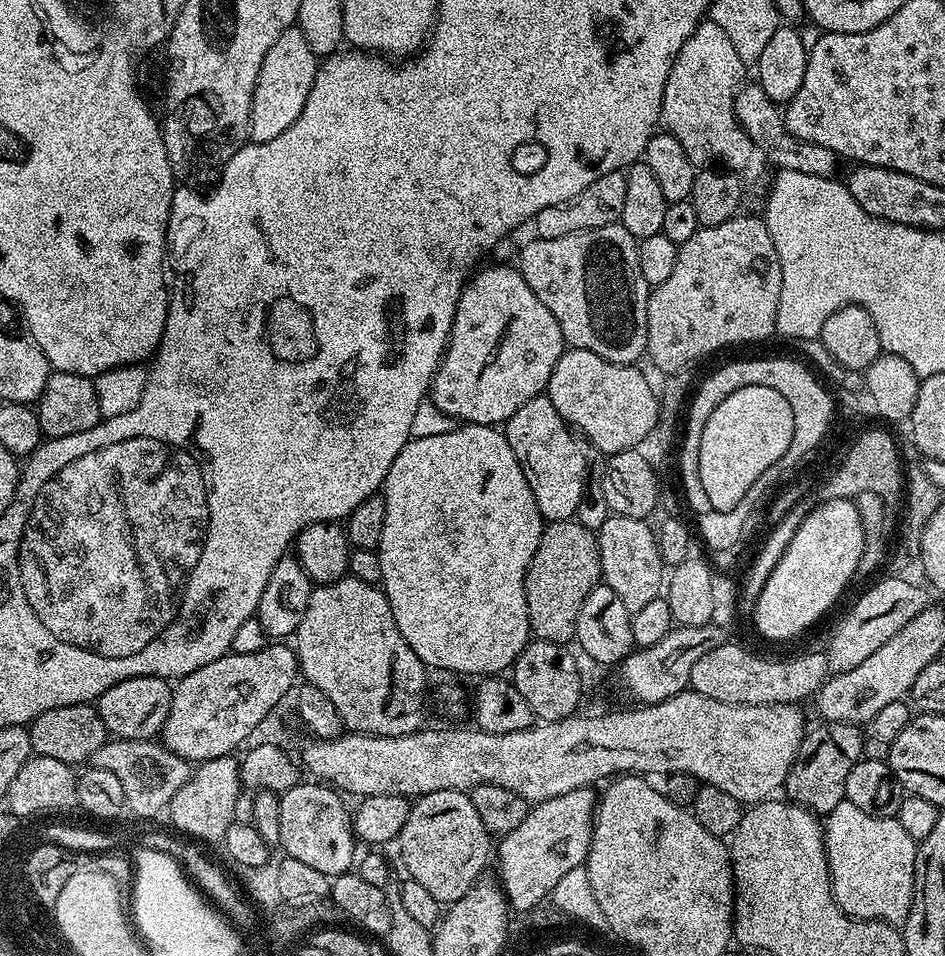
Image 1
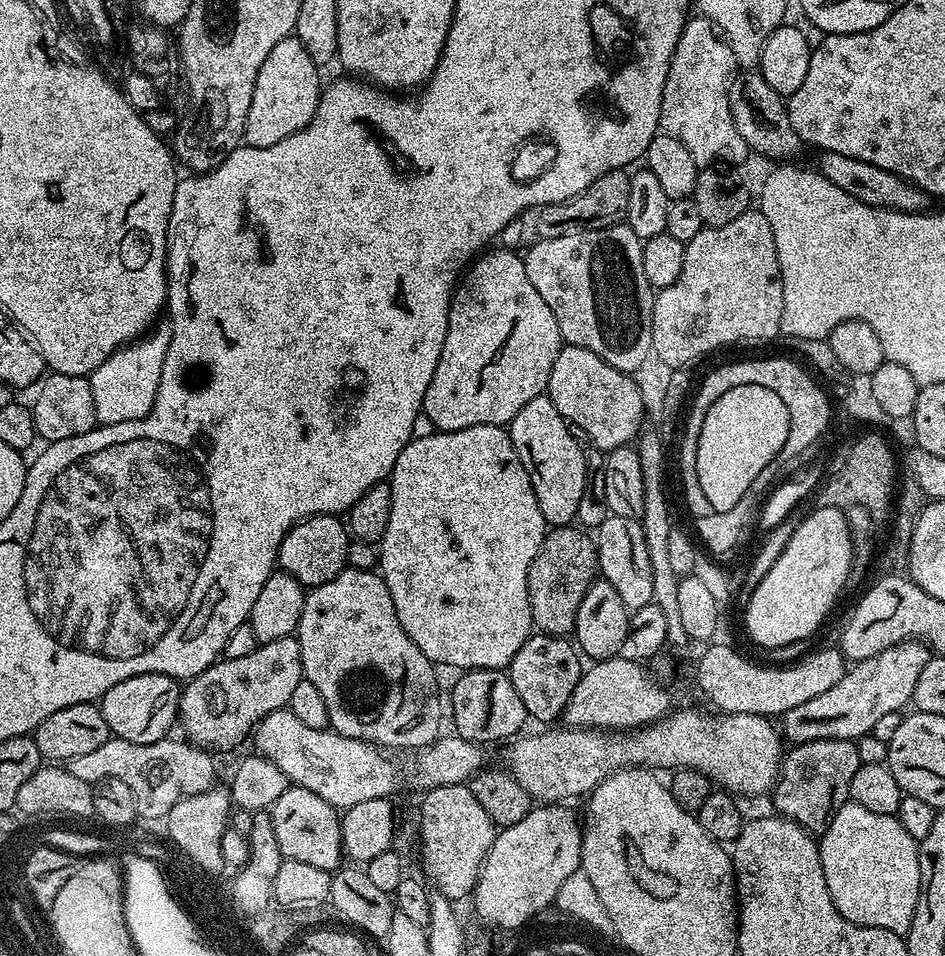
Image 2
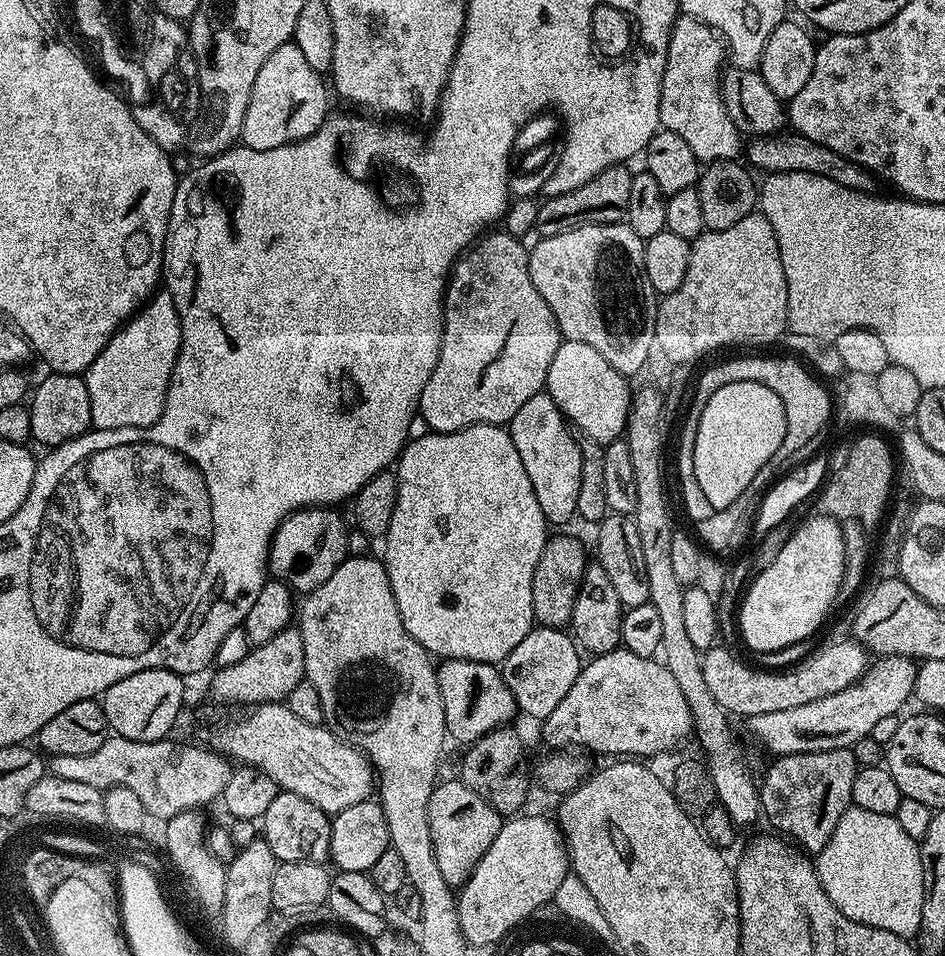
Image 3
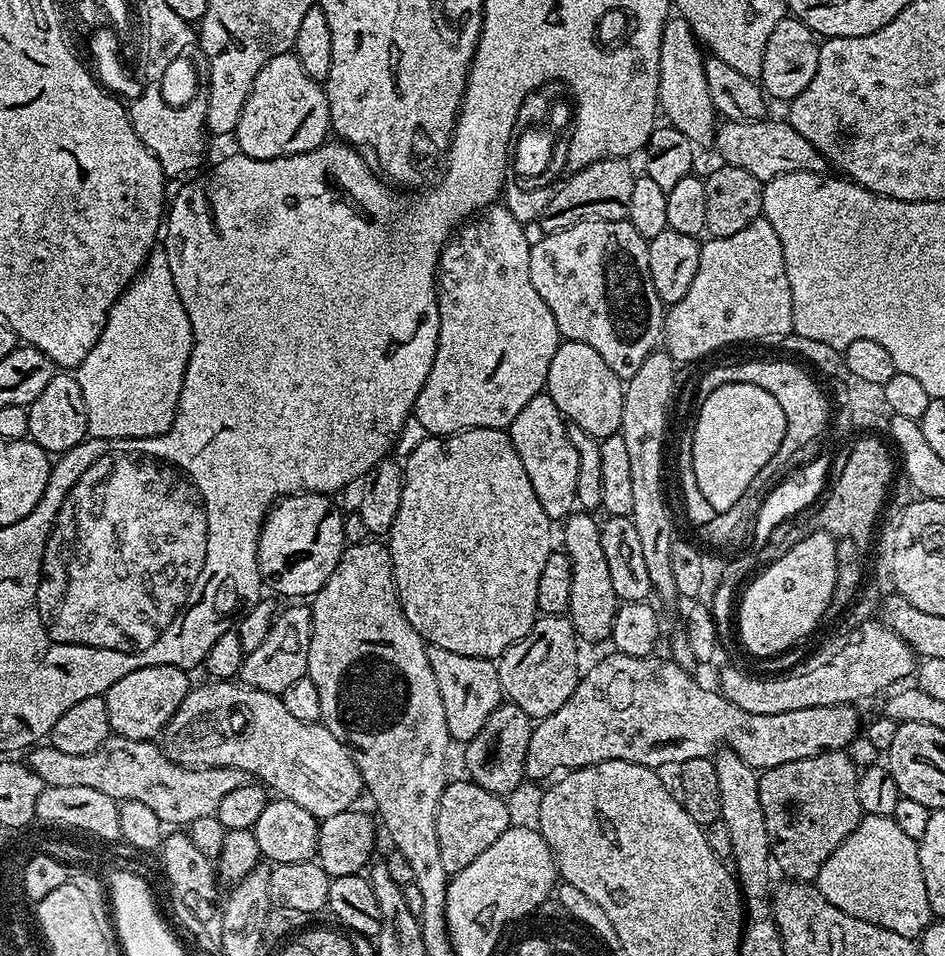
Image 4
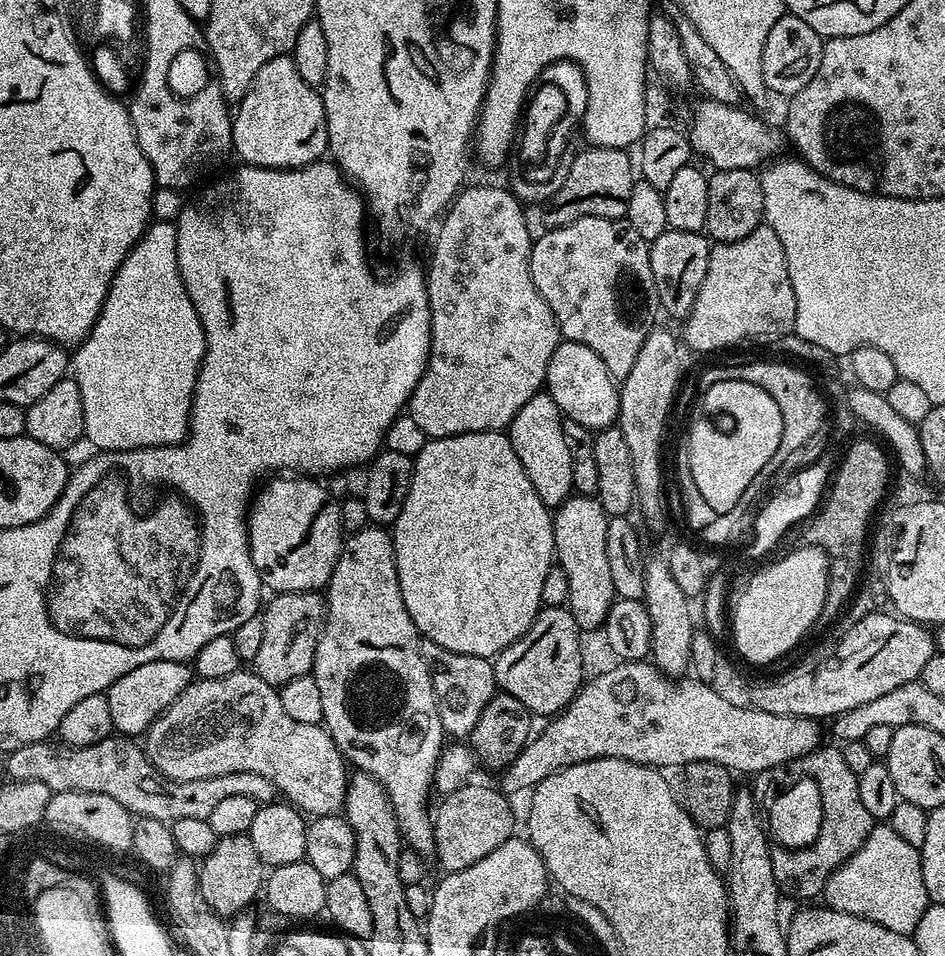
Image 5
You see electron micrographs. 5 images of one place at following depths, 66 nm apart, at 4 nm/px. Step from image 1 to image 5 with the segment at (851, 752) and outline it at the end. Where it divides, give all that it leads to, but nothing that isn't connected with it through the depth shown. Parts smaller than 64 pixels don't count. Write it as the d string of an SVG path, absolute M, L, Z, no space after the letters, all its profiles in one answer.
M824 746L801 759L804 761L804 768L812 768L812 772L816 772L816 776L820 776L820 792L824 792L824 796L820 796L820 800L824 800L824 808L820 808L820 812L824 812L824 828L820 828L820 842L816 844L813 851L784 852L784 856L776 856L774 878L785 897L793 896L796 900L812 902L815 901L812 900L815 896L817 899L823 893L828 876L845 860L850 859L866 842L867 836L873 830L874 821L870 810L866 810L866 806L862 806L862 794L858 794L858 777L852 773L850 766L846 766L843 751L836 749L835 752L834 749Z

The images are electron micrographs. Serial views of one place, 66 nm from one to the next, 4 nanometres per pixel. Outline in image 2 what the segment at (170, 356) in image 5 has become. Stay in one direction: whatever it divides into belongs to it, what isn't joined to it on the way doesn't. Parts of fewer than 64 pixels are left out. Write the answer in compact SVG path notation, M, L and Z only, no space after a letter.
M157 323L147 334L110 354L102 366L92 371L88 381L90 390L94 390L94 414L101 425L144 420L150 414L158 394L158 382L162 382L162 362L166 362L171 333L167 323Z

